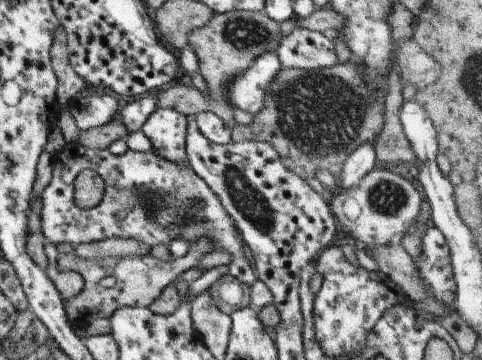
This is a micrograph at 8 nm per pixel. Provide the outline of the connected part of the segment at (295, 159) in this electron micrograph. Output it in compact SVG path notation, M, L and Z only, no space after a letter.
M349 60L343 64L311 70L311 69L280 69L274 76L273 82L266 89L265 103L260 112L254 115L252 124L236 125L231 131L231 140L263 141L272 145L284 160L285 166L308 180L310 176L322 169L334 175L337 190L342 185L341 170L345 160L365 142L376 140L383 131L385 123L385 92L375 91L365 79L358 74L356 60Z

